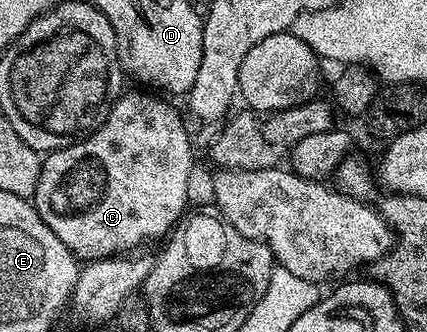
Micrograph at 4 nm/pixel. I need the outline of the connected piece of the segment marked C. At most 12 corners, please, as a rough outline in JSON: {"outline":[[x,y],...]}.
{"outline":[[122,93],[41,164],[32,204],[78,260],[182,221],[193,142]]}

